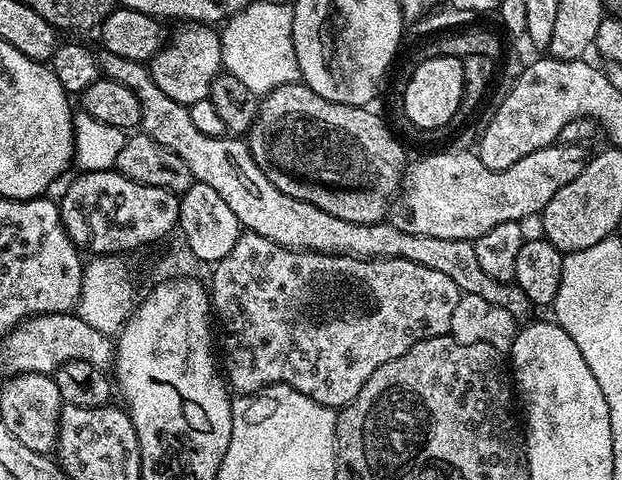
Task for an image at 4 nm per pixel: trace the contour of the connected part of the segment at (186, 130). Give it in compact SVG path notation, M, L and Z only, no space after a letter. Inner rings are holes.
M101 50L97 52L97 67L104 79L123 82L123 86L127 86L131 94L139 98L140 131L155 138L159 146L167 146L171 154L179 154L179 158L187 162L187 168L191 170L194 181L211 186L211 190L215 190L215 194L219 194L219 198L223 198L223 202L231 206L231 214L235 214L242 229L259 234L284 248L303 252L356 256L359 260L385 260L389 256L398 256L407 262L419 262L419 266L439 270L439 274L447 274L447 278L455 282L461 293L487 298L487 302L503 306L503 310L510 312L519 322L524 321L524 316L531 311L527 294L523 294L523 290L519 290L516 283L491 278L491 274L487 274L487 270L479 266L479 258L475 258L472 240L407 234L388 222L347 222L343 218L327 214L327 210L319 210L319 206L311 206L311 202L291 198L283 194L283 190L279 190L279 186L275 186L271 178L263 174L263 170L259 170L244 139L230 138L228 135L208 136L203 134L203 130L198 130L195 122L191 122L188 107L175 102L175 98L167 98L167 94L159 90L155 78L151 78L148 63Z

